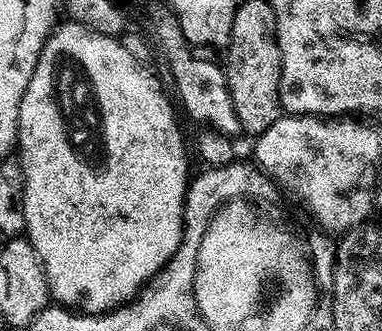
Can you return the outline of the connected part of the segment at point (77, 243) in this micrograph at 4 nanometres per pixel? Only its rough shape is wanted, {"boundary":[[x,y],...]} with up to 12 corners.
{"boundary":[[59,21],[20,100],[51,299],[124,306],[182,243],[186,142],[118,38]]}

